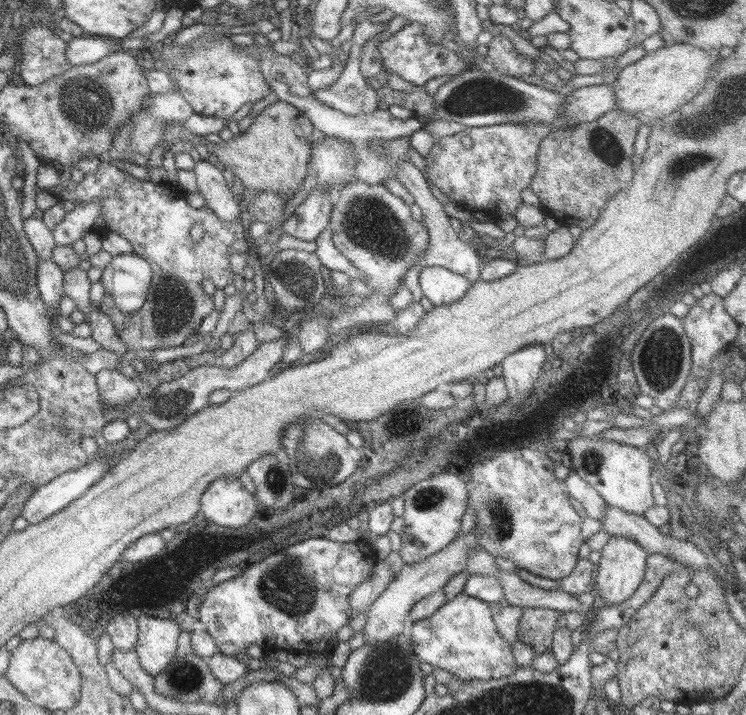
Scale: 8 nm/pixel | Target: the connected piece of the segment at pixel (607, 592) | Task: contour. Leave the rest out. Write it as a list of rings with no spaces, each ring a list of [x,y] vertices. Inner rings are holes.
[[[611,536],[606,540],[605,545],[601,547],[600,557],[592,578],[592,593],[597,593],[597,596],[603,599],[605,607],[626,601],[635,592],[637,585],[643,579],[647,555],[643,547],[633,540]]]

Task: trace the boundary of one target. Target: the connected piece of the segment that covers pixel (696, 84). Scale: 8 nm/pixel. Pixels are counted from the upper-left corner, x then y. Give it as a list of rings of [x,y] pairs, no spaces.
[[[671,44],[646,53],[640,60],[617,71],[615,80],[611,82],[615,107],[633,115],[639,124],[651,126],[653,121],[677,110],[701,90],[713,63],[709,54],[687,44]]]

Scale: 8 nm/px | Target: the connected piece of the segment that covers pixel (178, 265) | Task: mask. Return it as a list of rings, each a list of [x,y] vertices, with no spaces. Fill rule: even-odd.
[[[101,159],[97,166],[88,169],[71,192],[65,189],[53,196],[58,202],[69,200],[75,205],[99,200],[99,216],[103,218],[103,225],[125,238],[133,253],[149,263],[151,286],[145,301],[132,317],[122,318],[111,296],[105,295],[104,314],[117,321],[117,336],[127,351],[175,348],[184,344],[203,317],[214,310],[212,297],[201,289],[201,280],[210,280],[215,289],[231,284],[233,273],[229,267],[229,256],[245,253],[251,246],[243,223],[225,222],[205,206],[192,208],[185,198],[177,198],[158,184],[123,173],[106,160]],[[195,222],[201,223],[203,229],[198,242],[189,236],[189,229]]]

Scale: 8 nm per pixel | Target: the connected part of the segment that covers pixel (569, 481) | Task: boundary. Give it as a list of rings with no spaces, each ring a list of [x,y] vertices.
[[[570,471],[568,476],[563,480],[565,484],[566,495],[569,498],[575,498],[582,507],[586,508],[586,517],[600,520],[600,515],[605,509],[603,500],[596,490],[593,490],[579,475]]]

